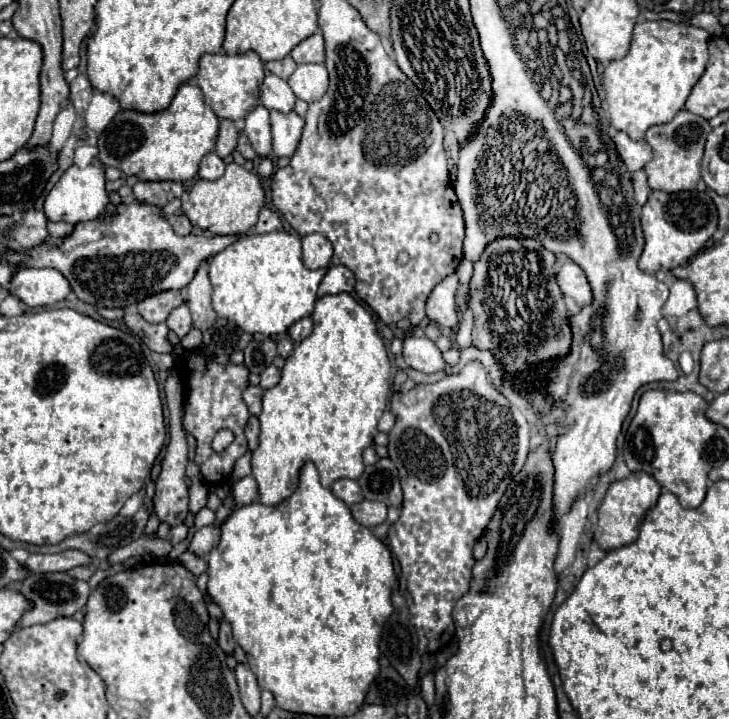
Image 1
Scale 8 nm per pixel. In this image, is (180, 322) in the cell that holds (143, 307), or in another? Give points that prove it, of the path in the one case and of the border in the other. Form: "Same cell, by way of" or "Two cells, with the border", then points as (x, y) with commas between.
Two cells, with the border (165, 322), (166, 318), (168, 318), (170, 312), (172, 312), (174, 308), (178, 308), (178, 306), (181, 306), (185, 303)

